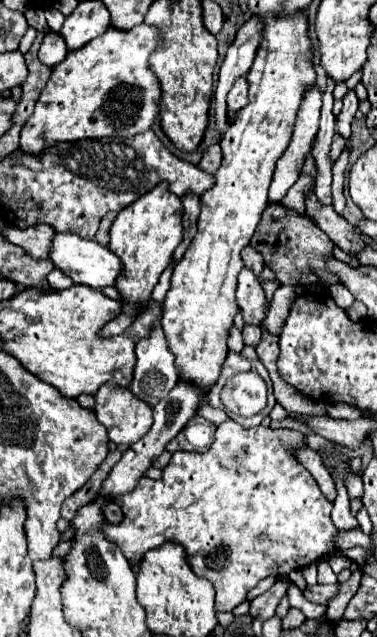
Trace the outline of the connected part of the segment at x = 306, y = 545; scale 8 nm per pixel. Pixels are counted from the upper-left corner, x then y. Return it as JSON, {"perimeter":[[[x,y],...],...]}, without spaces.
{"perimeter":[[[227,418],[223,424],[219,424],[217,432],[215,432],[215,442],[211,444],[211,448],[205,452],[205,454],[193,454],[193,452],[175,452],[169,466],[163,468],[163,476],[159,480],[153,480],[153,478],[145,478],[145,480],[139,480],[139,486],[135,488],[135,492],[127,494],[127,496],[121,496],[121,498],[115,498],[115,502],[121,506],[125,518],[121,524],[115,524],[115,526],[105,526],[105,534],[111,542],[115,542],[123,554],[127,556],[129,562],[133,564],[139,564],[139,560],[143,558],[143,554],[155,546],[161,546],[163,542],[177,542],[185,548],[187,552],[187,558],[189,558],[189,564],[193,568],[193,572],[201,578],[207,578],[217,596],[215,596],[215,610],[217,612],[231,612],[235,606],[239,606],[241,602],[247,600],[247,592],[251,588],[255,588],[263,578],[267,576],[287,576],[291,570],[301,570],[303,566],[309,566],[321,558],[325,558],[327,554],[331,554],[337,544],[335,540],[339,538],[341,530],[333,524],[331,520],[331,510],[333,510],[333,502],[327,500],[327,496],[319,490],[315,478],[311,476],[311,472],[297,460],[297,450],[303,450],[307,446],[307,440],[301,432],[295,432],[295,430],[289,430],[289,428],[271,428],[271,426],[257,426],[257,428],[243,428],[239,426],[235,420]]]}

